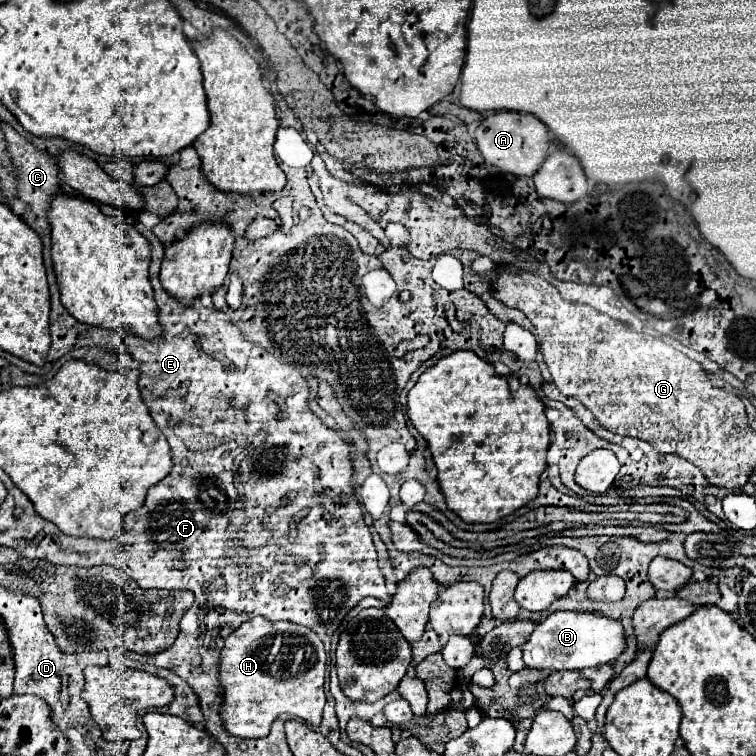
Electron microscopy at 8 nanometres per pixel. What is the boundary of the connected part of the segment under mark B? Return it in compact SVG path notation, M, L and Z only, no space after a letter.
M552 612L546 620L538 622L534 632L522 646L524 664L542 670L582 670L598 664L614 662L624 650L624 628L606 616L588 612Z

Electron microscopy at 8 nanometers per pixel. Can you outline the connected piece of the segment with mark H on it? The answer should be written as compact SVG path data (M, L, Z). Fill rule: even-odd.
M260 616L244 622L226 638L224 648L218 656L218 680L222 688L220 716L226 732L238 738L262 738L270 732L270 724L284 712L292 714L294 718L302 718L312 726L318 726L326 704L326 696L322 690L324 670L324 644L310 628L292 622L270 622Z

